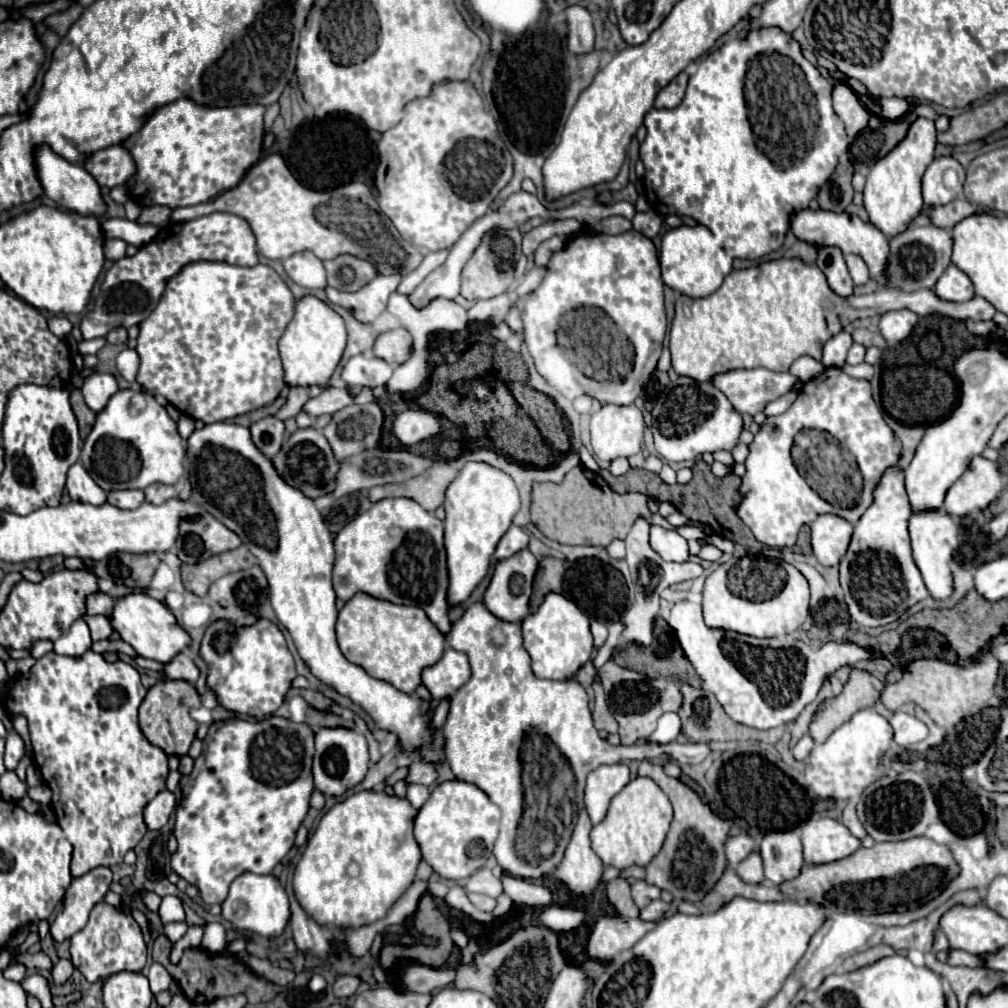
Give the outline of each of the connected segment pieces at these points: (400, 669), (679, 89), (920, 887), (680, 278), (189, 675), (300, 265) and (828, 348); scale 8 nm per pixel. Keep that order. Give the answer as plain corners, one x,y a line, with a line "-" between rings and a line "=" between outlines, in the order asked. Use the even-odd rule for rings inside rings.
362,592
350,598
340,610
336,636
338,646
348,662
364,668
372,678
384,680
408,694
422,684
422,670
434,666
446,650
444,636
422,612
422,608
374,600
=
680,72
658,96
654,102
654,108
676,108
686,92
686,82
688,82
688,74
=
916,836
902,842
880,842
872,848
860,848
854,856
838,860
834,864
804,866
800,876
780,884
786,898
796,902
814,902
830,912
906,912
924,906
960,874
960,866
952,858
948,846
930,838
-
832,890
832,896
828,894
=
680,226
664,234
660,246
660,268
666,286
690,298
706,298
716,292
722,280
732,272
732,258
718,246
714,234
706,226
=
182,652
170,664
166,664
166,676
174,678
174,680
186,680
186,682
194,684
198,680
198,676
200,676
200,670
188,658
188,654
=
298,252
286,258
284,262
286,274
304,288
324,288
326,286
326,270
322,260
318,260
312,252
=
840,332
838,336
830,338
826,344
824,344
824,356
822,356
822,364
826,368
830,366
836,366
836,368
842,368
844,362
846,362
846,354
848,354
848,348
852,346
852,334
848,332

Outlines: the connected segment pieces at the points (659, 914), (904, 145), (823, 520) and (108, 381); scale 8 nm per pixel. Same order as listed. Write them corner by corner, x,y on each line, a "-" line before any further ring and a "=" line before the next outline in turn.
654,900
646,908
640,910
640,920
644,920
644,922
648,922
648,920
660,920
668,912
670,912
670,904
666,904
662,900
=
918,118
912,126
906,138
882,160
878,160
866,178
864,188
864,208
868,212
870,224
874,224
880,232
886,236
898,236
920,212
924,210
922,200
922,176
928,164
934,160
934,148
936,148
936,128
932,120
=
822,514
812,522
812,548
822,566
838,566
852,538
852,524
840,516
=
94,372
86,378
84,386
82,386
82,396
86,406
92,412
102,412
104,406
108,404
108,400
118,392
118,384
116,378
110,374
102,374
102,372

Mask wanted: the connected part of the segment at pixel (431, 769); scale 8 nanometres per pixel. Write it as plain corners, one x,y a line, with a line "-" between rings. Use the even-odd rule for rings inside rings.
414,760
410,766
408,766
408,776
404,778
406,784
424,784
424,786
430,786
432,782
436,782
436,766
434,764
422,764
420,760

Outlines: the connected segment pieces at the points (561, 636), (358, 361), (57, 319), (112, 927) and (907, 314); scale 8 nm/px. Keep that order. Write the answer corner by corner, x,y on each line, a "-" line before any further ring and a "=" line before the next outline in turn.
548,594
538,612
522,620
522,634
524,648
532,658
532,672
538,678
572,680
594,652
589,615
562,594
=
352,356
342,370
342,380
350,386
384,386
392,376
392,366
376,356
=
52,316
48,324
50,324
50,332
54,332
58,338
66,338
72,330
72,324
64,316
=
98,902
90,912
88,924
70,938
70,956
74,968
78,968
88,982
100,982
122,970
140,972
146,966
148,950
142,928
132,918
132,914
118,910
106,902
=
910,310
886,312
880,318
880,332
886,338
886,342
890,346
894,346
894,344
898,344
898,342
902,342
904,338
910,336
916,322
918,322
918,316

